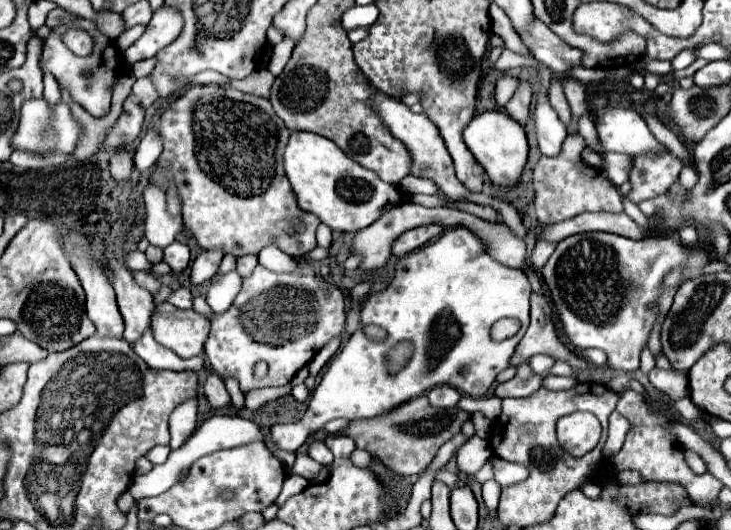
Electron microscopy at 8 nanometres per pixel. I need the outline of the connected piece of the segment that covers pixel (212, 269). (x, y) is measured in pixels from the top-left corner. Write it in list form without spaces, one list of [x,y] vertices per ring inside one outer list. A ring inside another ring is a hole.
[[[203,251],[195,261],[193,261],[193,265],[191,265],[191,285],[195,285],[195,287],[199,287],[199,285],[203,285],[205,281],[209,281],[215,273],[217,273],[217,269],[219,269],[219,263],[221,263],[221,259],[223,259],[223,253],[221,251]]]

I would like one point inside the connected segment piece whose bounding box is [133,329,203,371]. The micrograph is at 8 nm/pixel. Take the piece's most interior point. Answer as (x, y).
(156, 356)

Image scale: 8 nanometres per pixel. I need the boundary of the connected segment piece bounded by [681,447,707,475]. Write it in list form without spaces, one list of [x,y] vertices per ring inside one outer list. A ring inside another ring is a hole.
[[[681,447],[681,451],[683,451],[683,457],[685,457],[685,461],[687,461],[687,465],[691,467],[691,471],[693,471],[693,473],[703,475],[703,473],[707,471],[707,467],[705,467],[703,459],[701,459],[695,451],[691,451],[691,449],[687,449],[687,447]]]

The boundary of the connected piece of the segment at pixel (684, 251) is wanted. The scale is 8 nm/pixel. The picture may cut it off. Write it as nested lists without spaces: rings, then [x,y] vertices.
[[[577,233],[557,243],[555,253],[549,257],[541,271],[541,279],[551,295],[551,301],[557,309],[559,321],[567,341],[579,349],[597,347],[607,353],[607,369],[613,371],[637,371],[639,353],[647,345],[651,327],[657,317],[657,297],[661,291],[661,279],[671,269],[701,269],[711,261],[711,255],[705,249],[687,249],[677,237],[647,237],[641,241],[627,239],[615,233]]]

